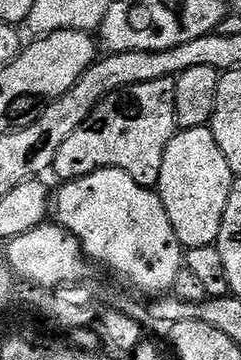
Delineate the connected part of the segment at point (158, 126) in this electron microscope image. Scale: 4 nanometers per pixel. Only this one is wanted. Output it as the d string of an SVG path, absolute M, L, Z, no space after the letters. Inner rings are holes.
M168 78L157 82L141 82L121 88L102 100L91 117L81 125L57 150L53 169L60 181L80 180L93 174L98 168L116 168L129 174L141 186L154 189L161 178L161 162L165 150L176 134L173 94L175 81Z

